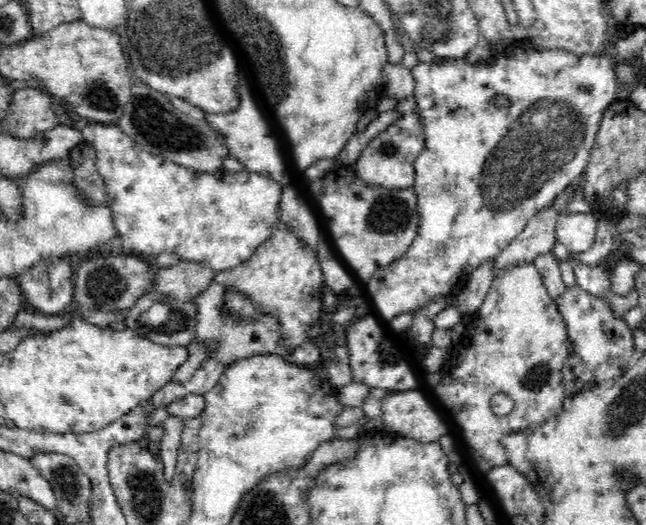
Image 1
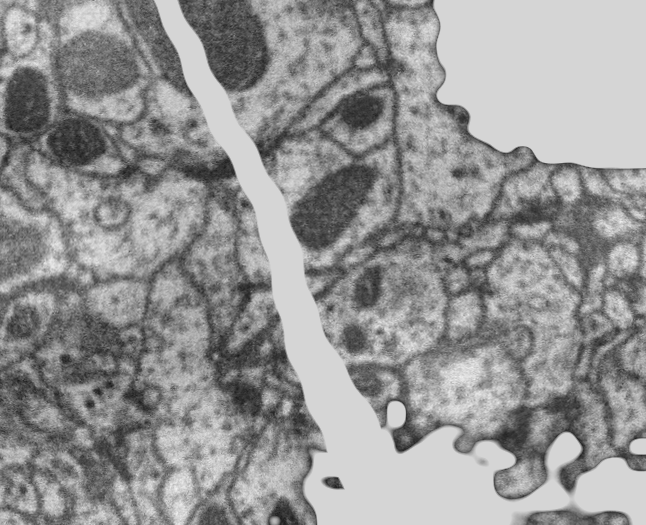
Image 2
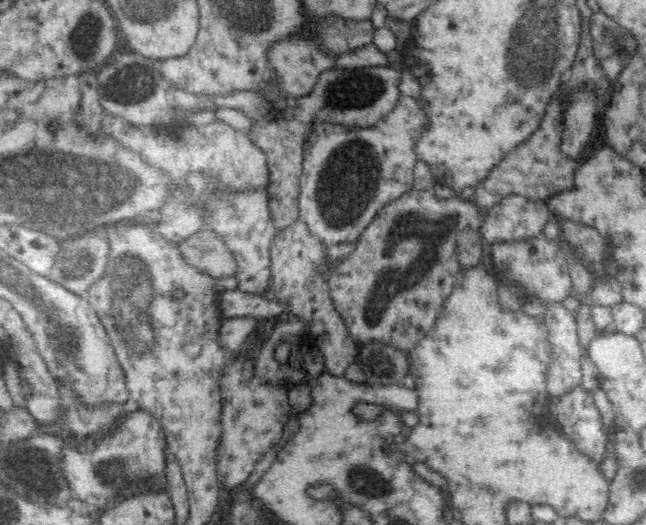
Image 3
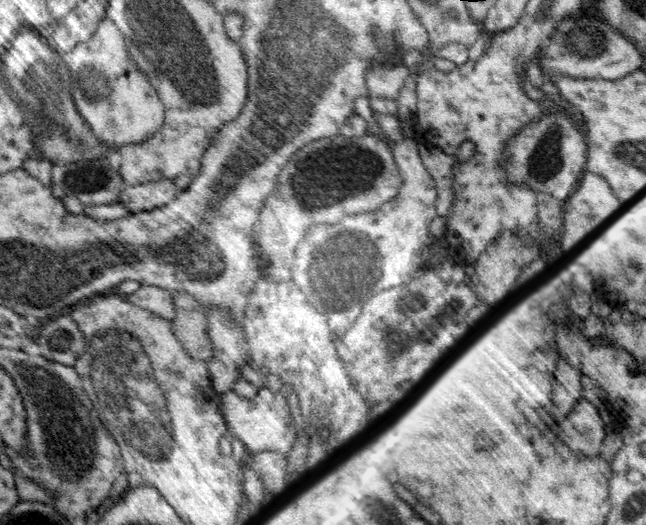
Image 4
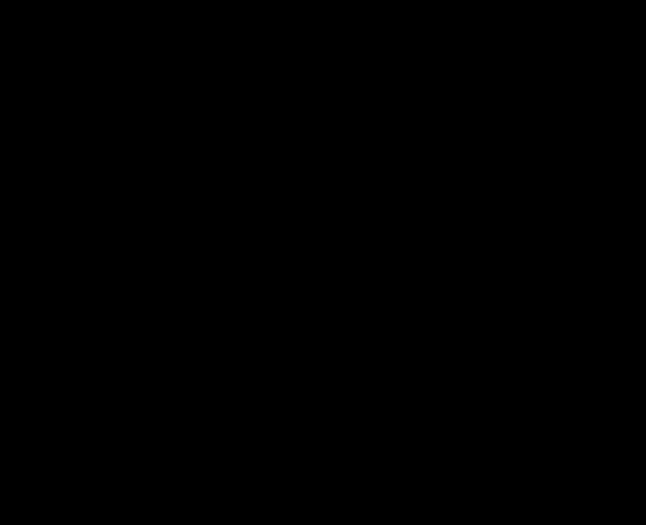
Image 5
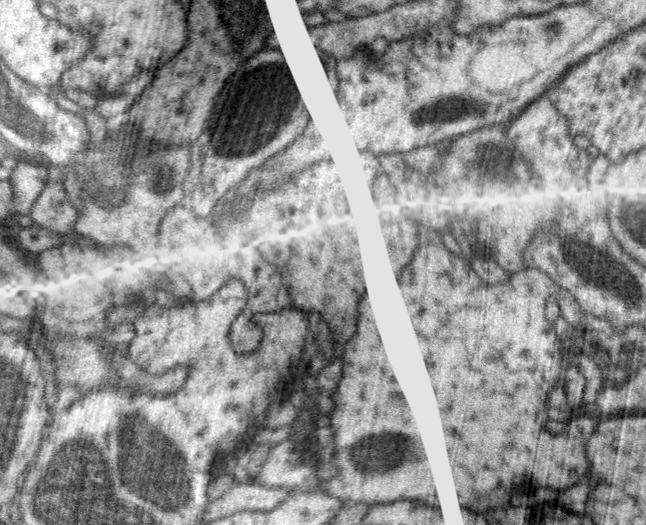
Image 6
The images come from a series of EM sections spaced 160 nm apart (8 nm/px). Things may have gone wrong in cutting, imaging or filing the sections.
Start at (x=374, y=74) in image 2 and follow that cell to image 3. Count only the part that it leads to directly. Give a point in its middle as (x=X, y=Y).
(x=373, y=56)

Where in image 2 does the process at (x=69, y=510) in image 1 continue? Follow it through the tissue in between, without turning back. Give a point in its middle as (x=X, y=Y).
(x=14, y=489)

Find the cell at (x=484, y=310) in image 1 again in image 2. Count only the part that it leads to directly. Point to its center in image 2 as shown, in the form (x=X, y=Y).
(x=526, y=269)

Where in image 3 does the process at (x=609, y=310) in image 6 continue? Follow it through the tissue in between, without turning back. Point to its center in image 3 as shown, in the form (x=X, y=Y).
(x=640, y=240)

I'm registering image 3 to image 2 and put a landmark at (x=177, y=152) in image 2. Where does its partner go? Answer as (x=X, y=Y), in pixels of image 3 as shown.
(x=235, y=105)

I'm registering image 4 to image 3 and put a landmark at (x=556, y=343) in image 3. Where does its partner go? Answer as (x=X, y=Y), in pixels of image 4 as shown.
(x=551, y=350)

